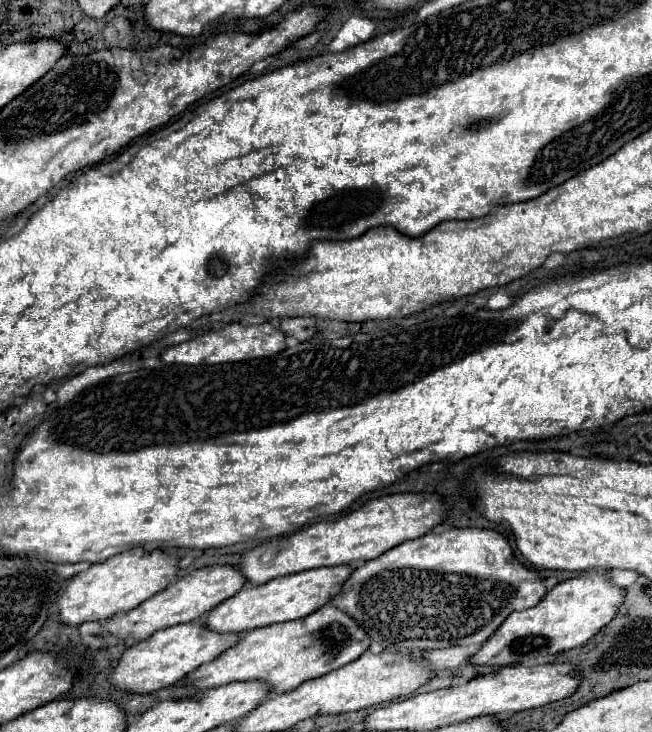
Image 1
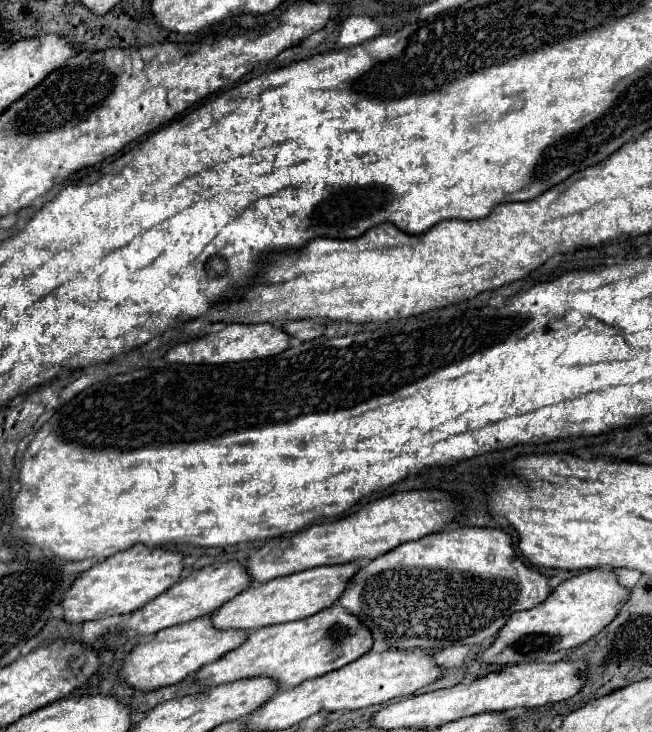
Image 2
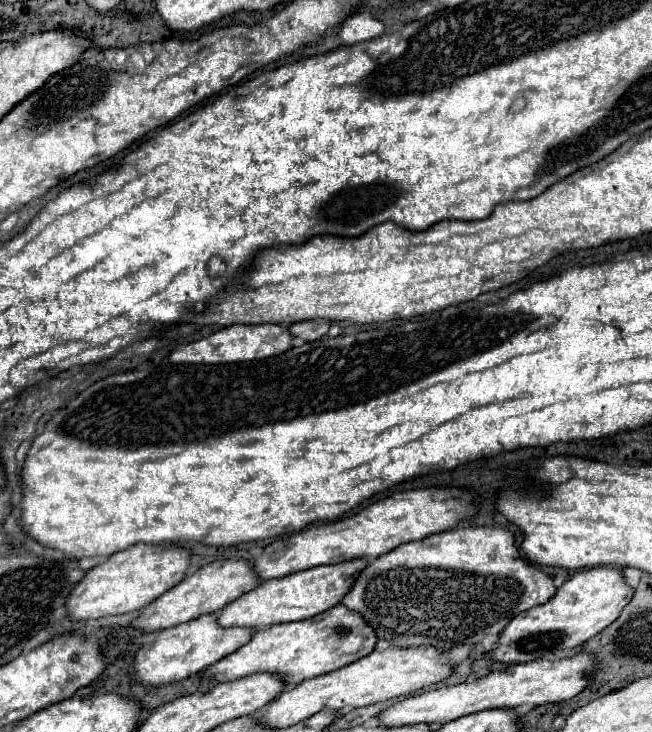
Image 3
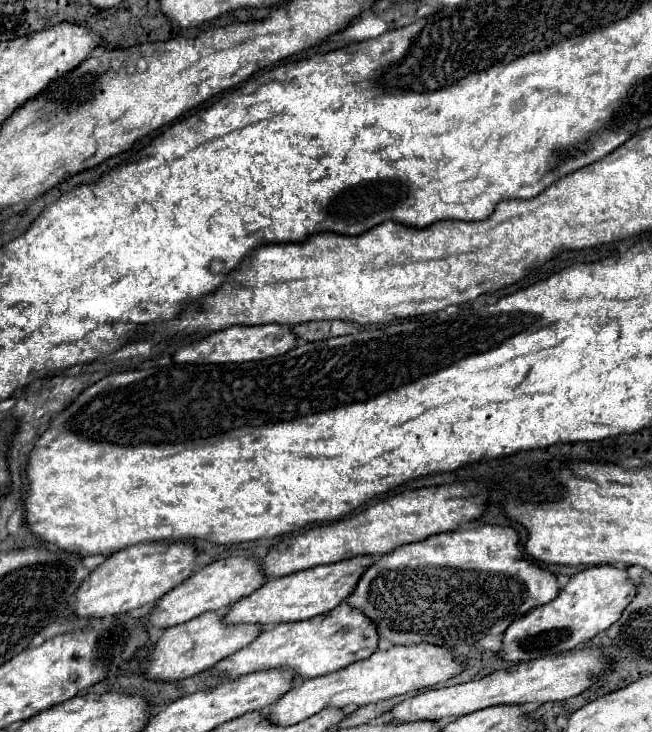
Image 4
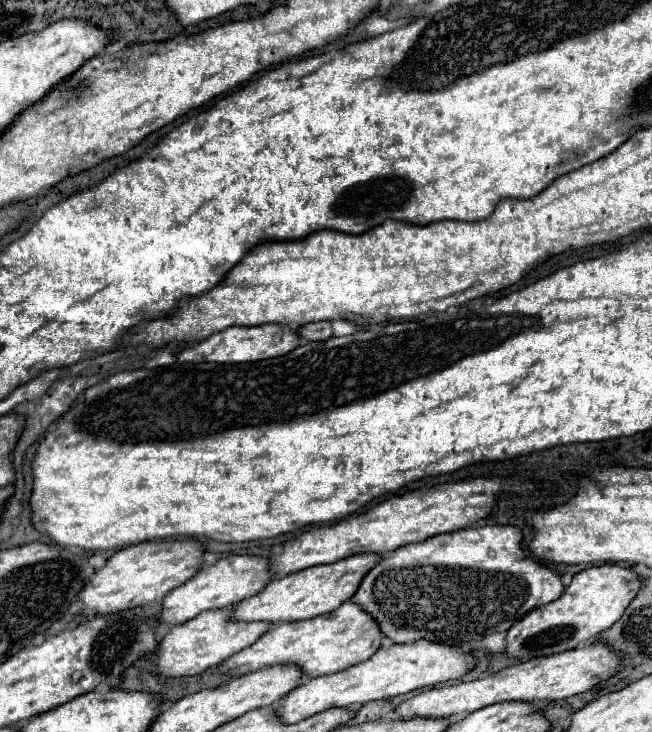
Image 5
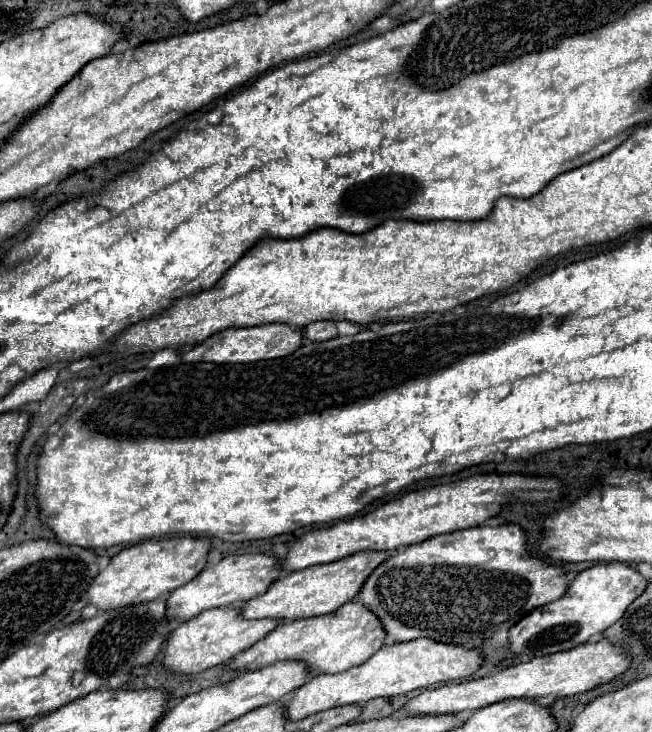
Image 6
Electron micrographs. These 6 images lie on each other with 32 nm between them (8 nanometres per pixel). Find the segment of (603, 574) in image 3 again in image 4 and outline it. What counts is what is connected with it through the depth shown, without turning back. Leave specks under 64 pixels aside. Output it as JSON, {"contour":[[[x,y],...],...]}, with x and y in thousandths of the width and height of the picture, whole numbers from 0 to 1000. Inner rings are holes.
{"contour":[[[908,773],[877,787],[868,803],[859,806],[856,817],[847,822],[816,831],[794,847],[788,847],[773,863],[773,885],[764,891],[770,899],[785,904],[807,904],[840,893],[859,893],[880,888],[917,863],[936,858],[957,831],[975,814],[975,798],[966,792],[963,781],[948,773]]]}

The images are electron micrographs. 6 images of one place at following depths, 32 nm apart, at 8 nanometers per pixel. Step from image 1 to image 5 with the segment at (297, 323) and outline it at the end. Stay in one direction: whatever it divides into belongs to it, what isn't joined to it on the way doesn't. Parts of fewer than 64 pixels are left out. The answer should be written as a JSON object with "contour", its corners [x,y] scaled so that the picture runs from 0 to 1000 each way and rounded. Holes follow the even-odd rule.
{"contour":[[[475,440],[460,448],[460,459],[469,464],[503,464],[512,459],[509,440]]]}

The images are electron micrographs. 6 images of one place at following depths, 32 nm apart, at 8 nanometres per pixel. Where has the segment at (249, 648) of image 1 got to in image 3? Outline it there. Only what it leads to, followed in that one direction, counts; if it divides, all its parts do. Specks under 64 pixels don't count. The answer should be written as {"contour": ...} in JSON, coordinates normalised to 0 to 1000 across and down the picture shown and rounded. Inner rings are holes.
{"contour":[[[518,825],[503,836],[494,836],[491,842],[463,850],[423,852],[417,858],[396,861],[377,883],[313,915],[313,926],[350,932],[393,918],[420,918],[439,926],[442,940],[451,940],[463,929],[512,918],[564,896],[574,888],[577,874],[577,863],[571,861],[571,855],[561,852],[552,839],[534,833],[528,825]]]}

